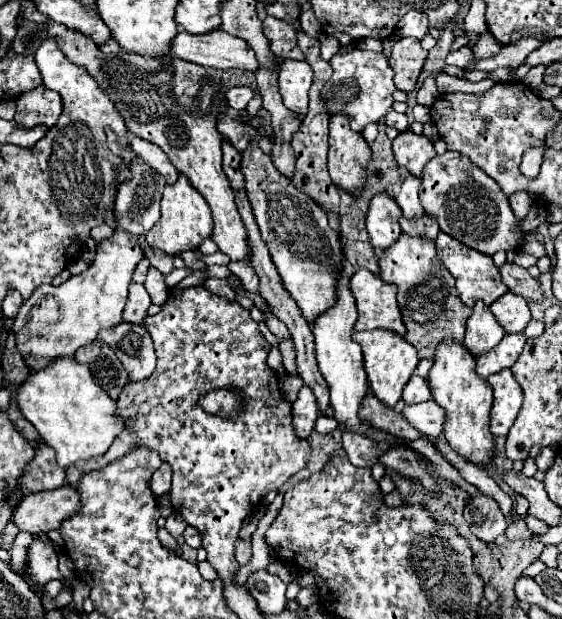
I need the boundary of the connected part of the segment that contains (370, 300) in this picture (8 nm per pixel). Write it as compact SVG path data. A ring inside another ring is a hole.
M359 268L351 276L351 292L357 300L359 318L355 330L391 330L405 336L405 324L395 300L397 288L385 284L379 276L371 274L367 268Z

